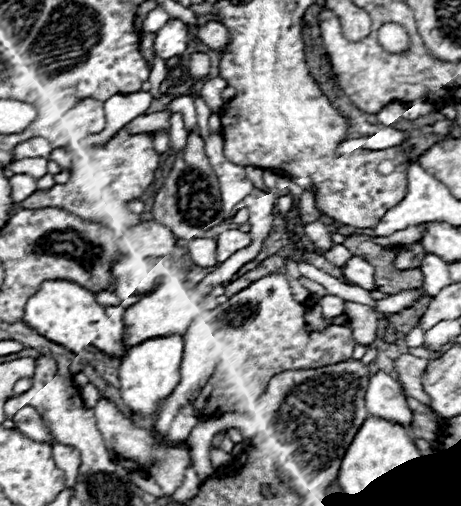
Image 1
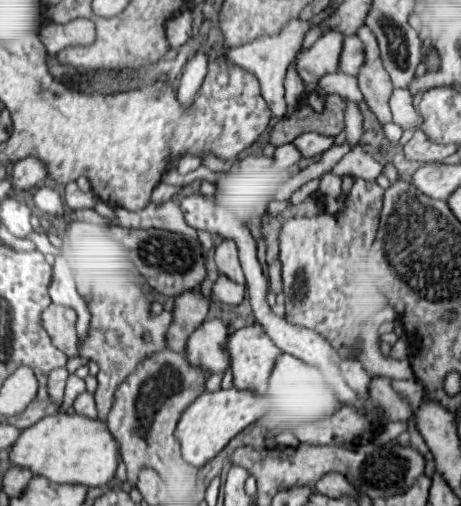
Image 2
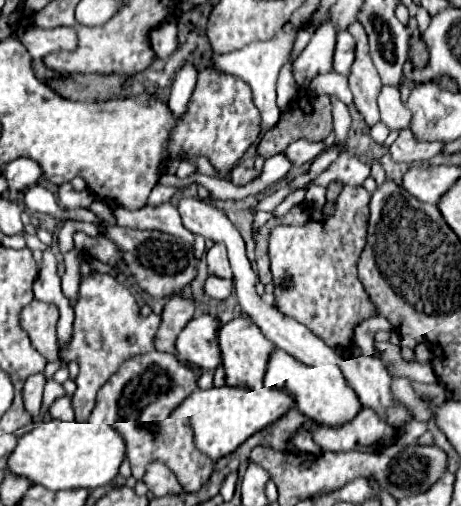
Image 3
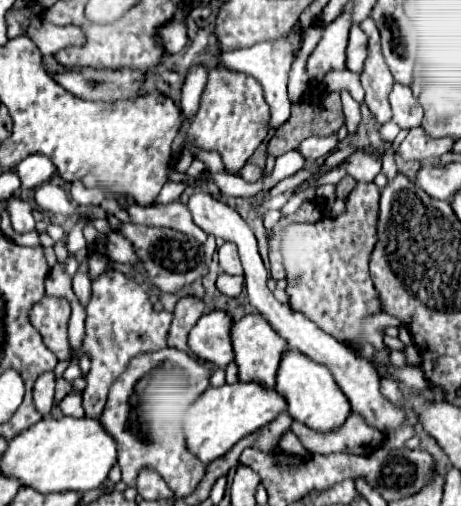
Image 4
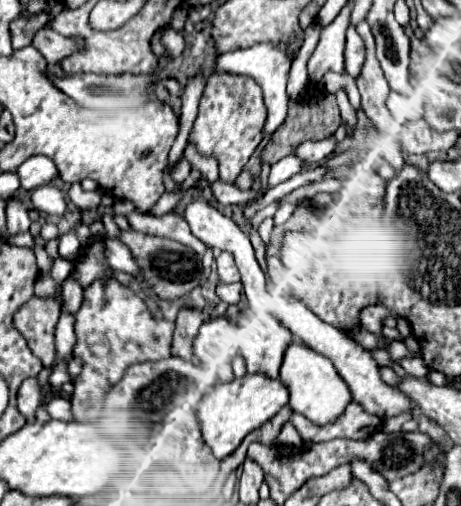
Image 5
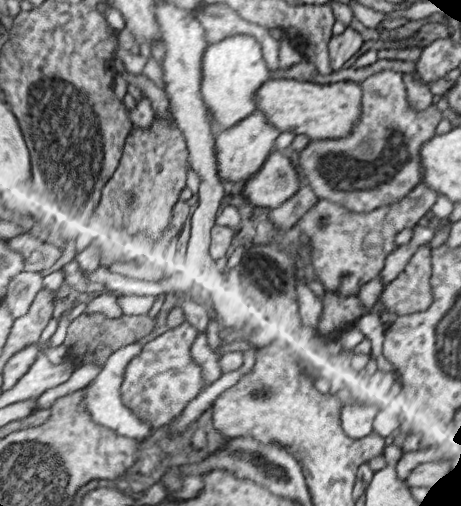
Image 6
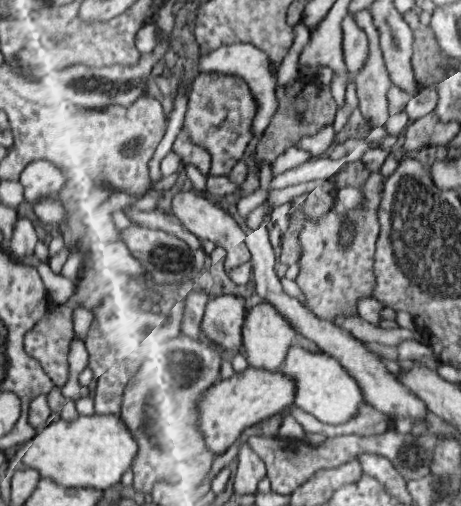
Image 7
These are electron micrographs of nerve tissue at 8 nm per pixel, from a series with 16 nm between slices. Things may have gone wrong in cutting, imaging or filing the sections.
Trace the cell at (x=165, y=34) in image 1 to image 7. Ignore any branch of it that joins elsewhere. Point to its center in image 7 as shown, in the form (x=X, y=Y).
(x=25, y=241)

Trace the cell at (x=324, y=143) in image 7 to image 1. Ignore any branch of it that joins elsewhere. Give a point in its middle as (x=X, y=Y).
(x=357, y=271)

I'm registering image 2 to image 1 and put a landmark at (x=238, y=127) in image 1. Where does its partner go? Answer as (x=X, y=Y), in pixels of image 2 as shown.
(x=115, y=188)

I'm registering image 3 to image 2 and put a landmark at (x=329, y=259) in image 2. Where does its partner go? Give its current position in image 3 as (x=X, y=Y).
(x=317, y=260)

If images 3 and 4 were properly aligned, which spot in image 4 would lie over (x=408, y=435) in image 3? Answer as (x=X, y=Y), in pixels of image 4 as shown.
(x=397, y=438)

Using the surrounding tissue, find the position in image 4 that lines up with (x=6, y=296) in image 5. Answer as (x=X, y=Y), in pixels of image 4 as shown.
(x=19, y=293)

